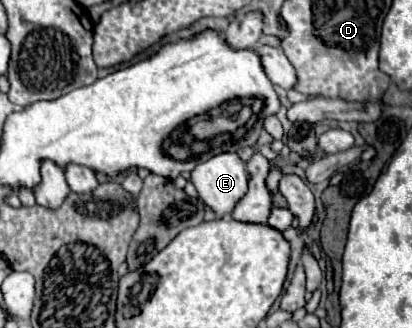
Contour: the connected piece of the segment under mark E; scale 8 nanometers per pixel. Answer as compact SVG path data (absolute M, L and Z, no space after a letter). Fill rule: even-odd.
M225 152L199 164L191 172L199 198L217 218L227 218L247 194L247 170L237 154Z

